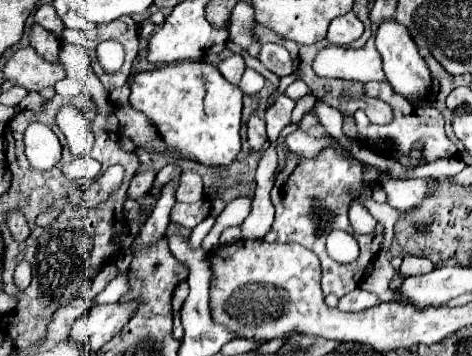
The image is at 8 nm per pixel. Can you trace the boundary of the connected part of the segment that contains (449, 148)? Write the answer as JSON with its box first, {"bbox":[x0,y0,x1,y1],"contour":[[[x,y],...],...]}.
{"bbox":[354,82,456,162],"contour":[[[368,82],[368,84],[364,84],[364,88],[366,88],[368,96],[376,96],[376,98],[388,102],[392,106],[392,112],[394,112],[392,124],[380,126],[370,124],[368,116],[362,110],[356,110],[356,114],[354,114],[356,126],[358,126],[358,132],[364,138],[388,138],[398,146],[398,152],[402,152],[402,154],[408,154],[412,150],[412,144],[420,140],[420,142],[424,142],[424,158],[426,158],[426,162],[434,162],[436,158],[452,158],[452,156],[456,156],[456,146],[446,136],[444,118],[436,108],[432,108],[432,106],[414,108],[408,100],[404,100],[402,96],[396,96],[396,92],[392,92],[392,86],[388,82]]]}

